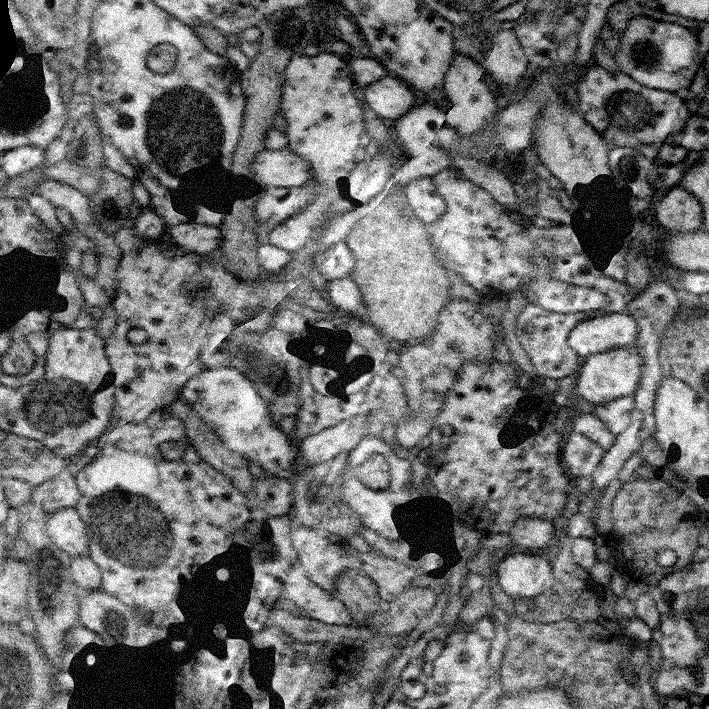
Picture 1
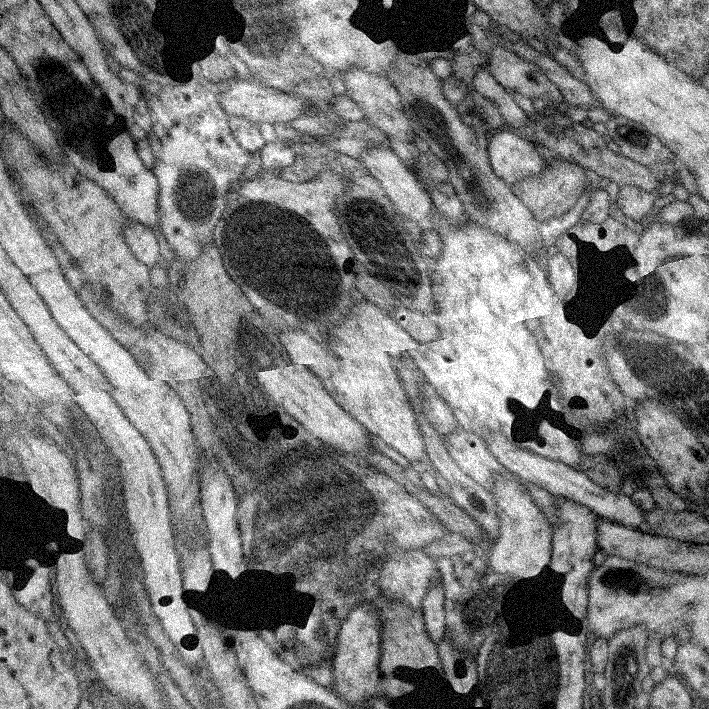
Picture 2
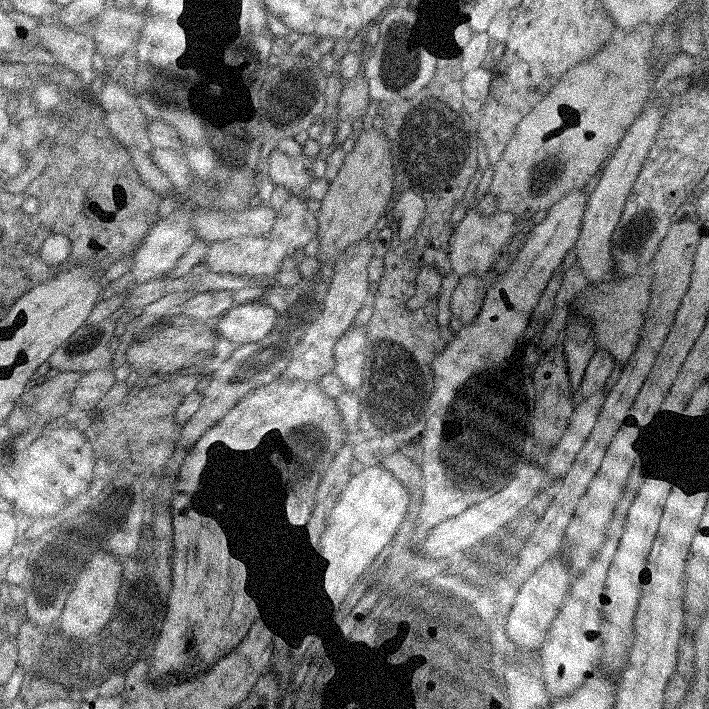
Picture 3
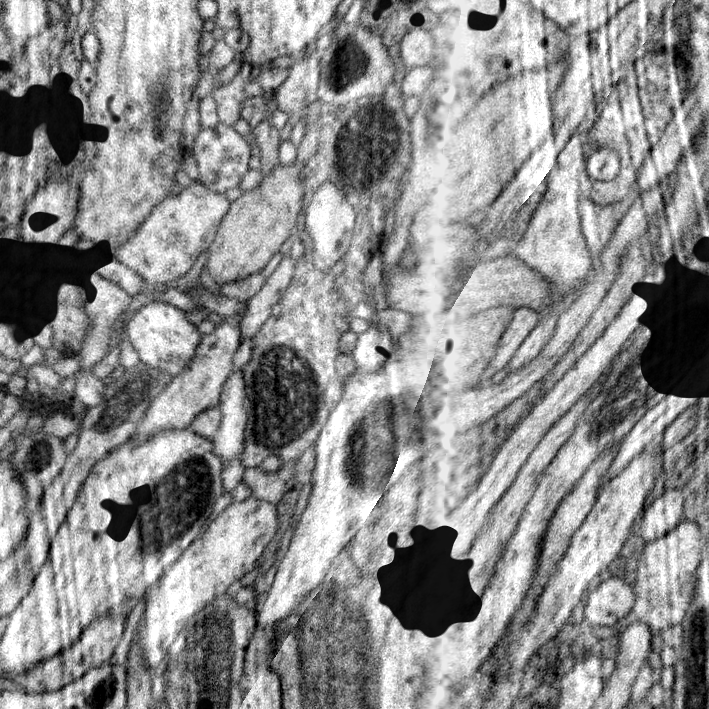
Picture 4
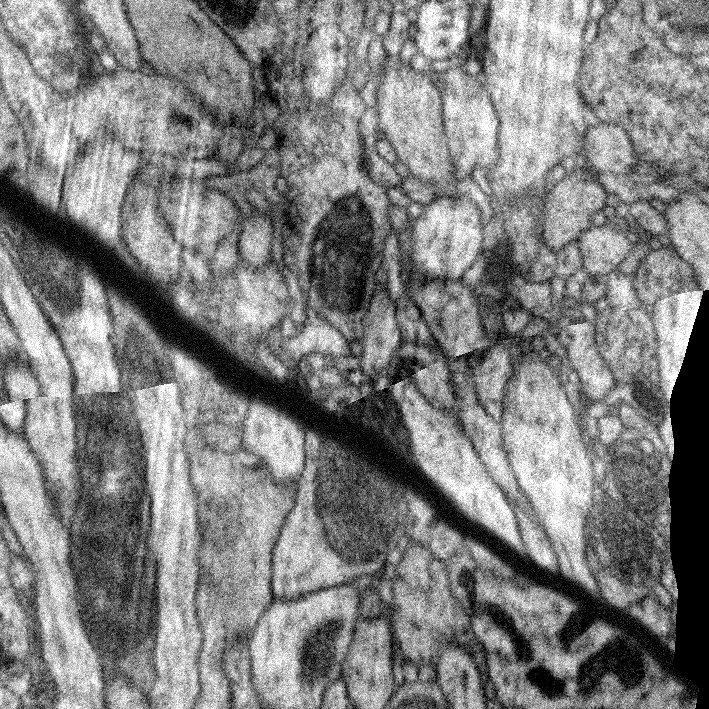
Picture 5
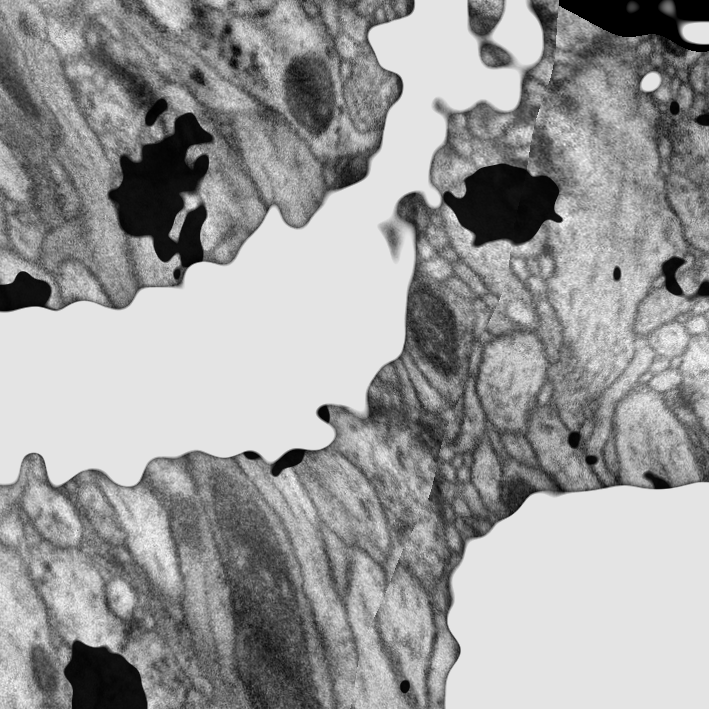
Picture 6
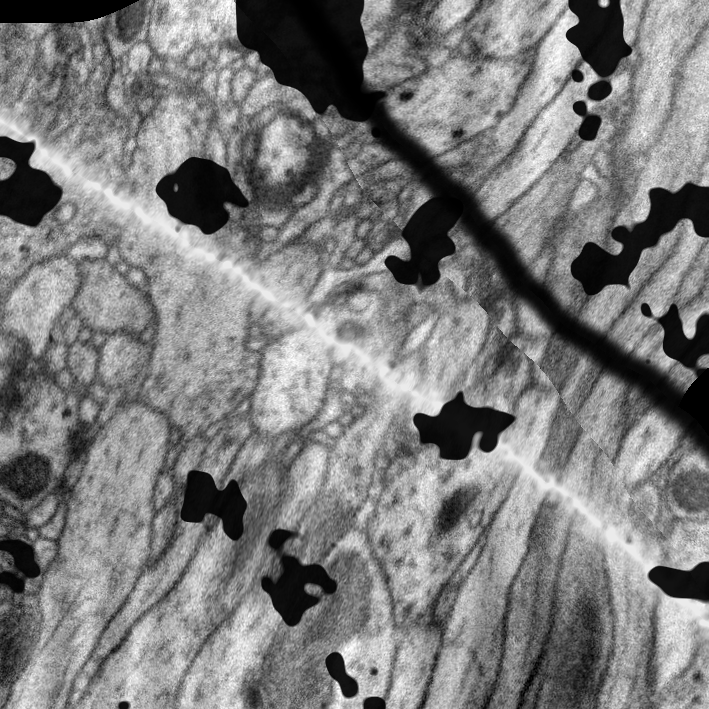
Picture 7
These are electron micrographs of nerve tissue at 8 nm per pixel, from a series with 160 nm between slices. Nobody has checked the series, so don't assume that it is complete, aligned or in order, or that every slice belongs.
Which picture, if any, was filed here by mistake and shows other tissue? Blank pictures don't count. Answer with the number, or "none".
1

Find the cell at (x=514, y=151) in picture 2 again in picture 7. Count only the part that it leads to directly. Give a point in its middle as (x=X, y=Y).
(x=290, y=389)

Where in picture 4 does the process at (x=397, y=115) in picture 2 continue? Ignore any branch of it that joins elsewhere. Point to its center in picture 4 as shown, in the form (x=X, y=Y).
(x=196, y=390)

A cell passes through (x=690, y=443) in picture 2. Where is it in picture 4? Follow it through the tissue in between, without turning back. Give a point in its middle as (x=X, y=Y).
(x=0, y=513)

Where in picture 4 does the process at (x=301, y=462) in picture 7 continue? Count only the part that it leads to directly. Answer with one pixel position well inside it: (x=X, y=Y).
(x=235, y=404)

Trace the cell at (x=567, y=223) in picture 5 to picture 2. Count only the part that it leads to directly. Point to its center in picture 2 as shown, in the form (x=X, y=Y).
(x=553, y=194)

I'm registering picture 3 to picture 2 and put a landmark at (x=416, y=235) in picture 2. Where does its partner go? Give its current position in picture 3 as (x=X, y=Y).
(x=359, y=374)

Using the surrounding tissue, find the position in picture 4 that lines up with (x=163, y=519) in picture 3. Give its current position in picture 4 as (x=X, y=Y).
(x=63, y=492)

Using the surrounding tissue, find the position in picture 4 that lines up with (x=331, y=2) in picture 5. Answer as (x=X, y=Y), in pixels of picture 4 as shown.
(x=333, y=156)

